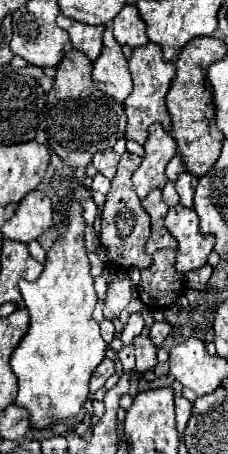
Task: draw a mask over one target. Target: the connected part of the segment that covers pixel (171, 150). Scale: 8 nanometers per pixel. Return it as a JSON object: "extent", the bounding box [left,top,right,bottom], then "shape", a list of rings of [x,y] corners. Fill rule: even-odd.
{"extent":[133,123,177,199],"shape":[[[153,123],[149,127],[147,143],[143,143],[143,147],[145,147],[145,157],[133,173],[133,189],[141,199],[147,197],[151,189],[165,187],[165,183],[167,183],[165,167],[177,153],[177,143],[161,127],[161,123]]]}

